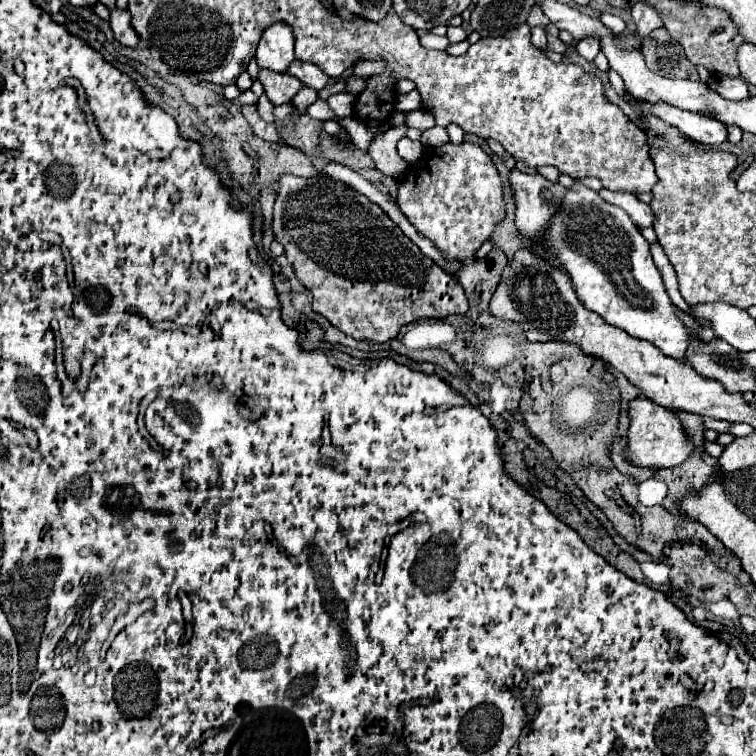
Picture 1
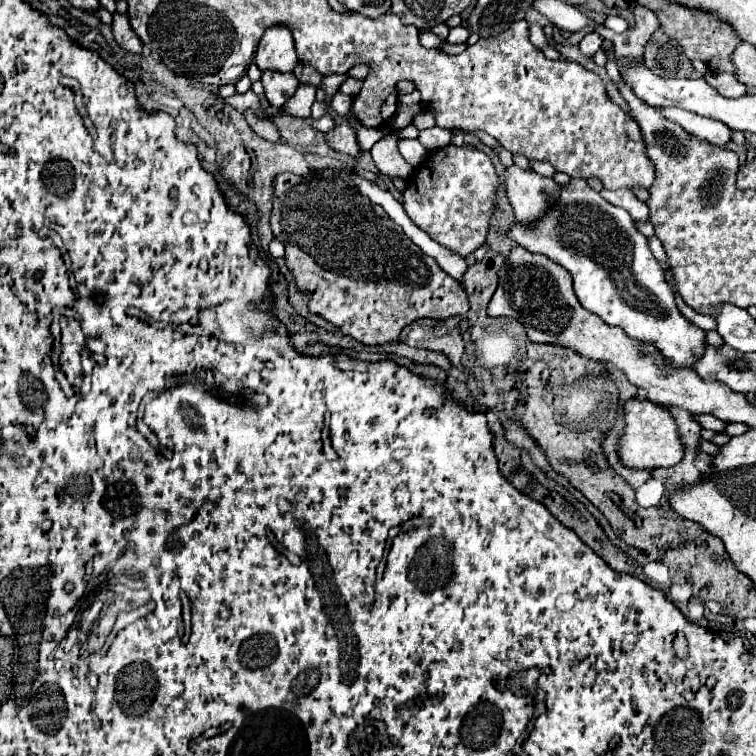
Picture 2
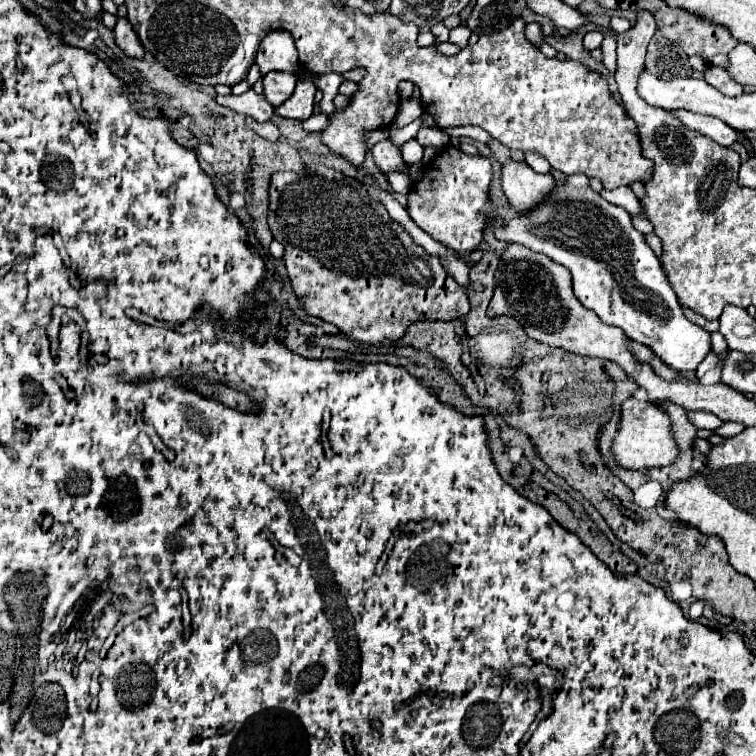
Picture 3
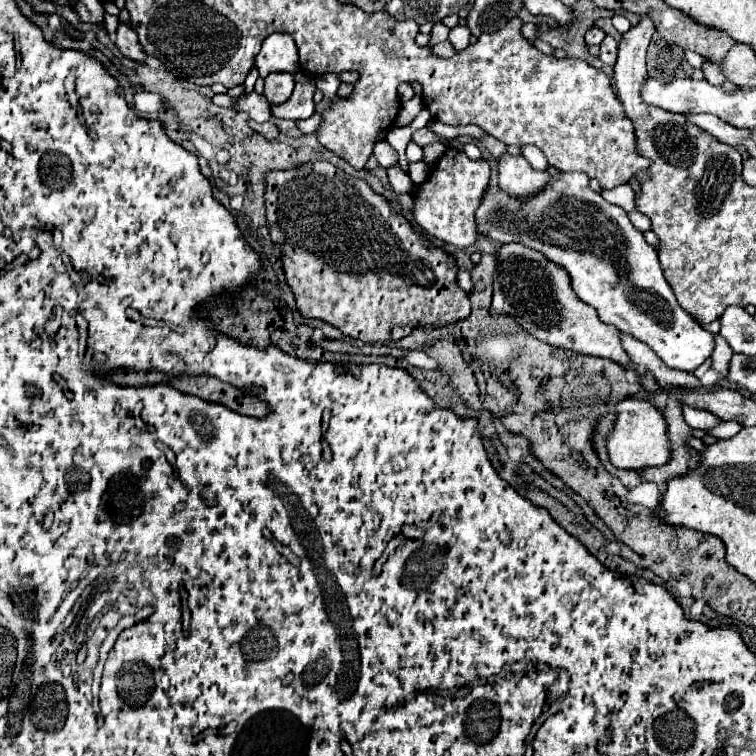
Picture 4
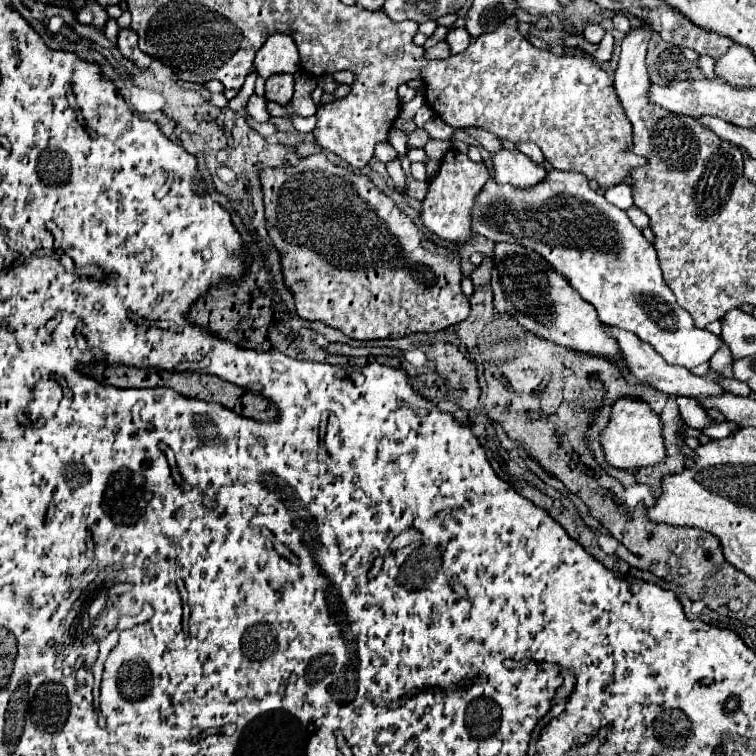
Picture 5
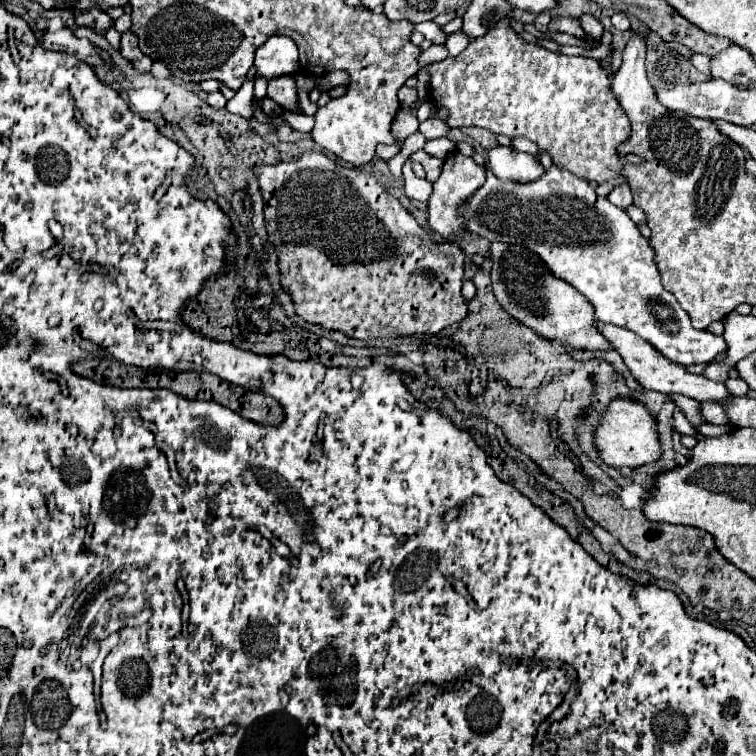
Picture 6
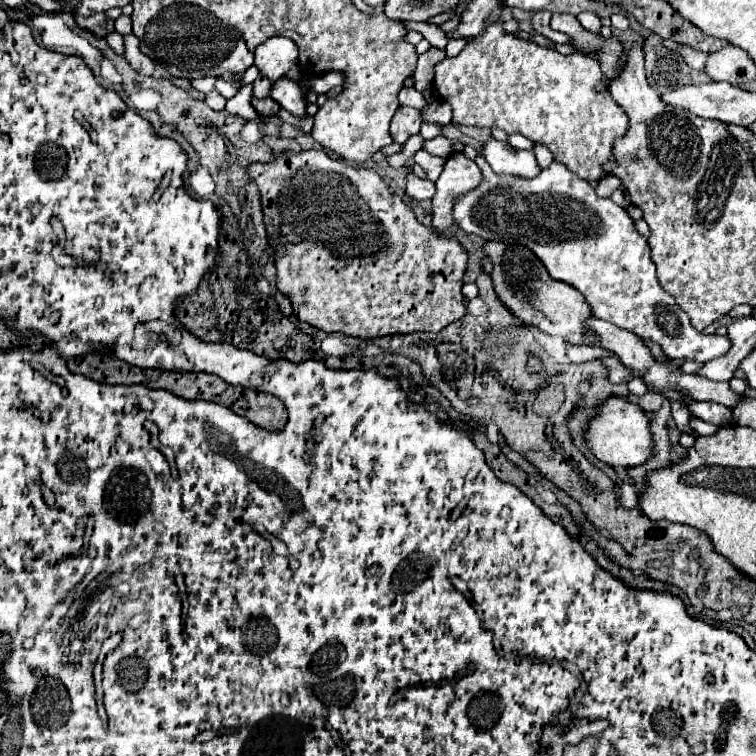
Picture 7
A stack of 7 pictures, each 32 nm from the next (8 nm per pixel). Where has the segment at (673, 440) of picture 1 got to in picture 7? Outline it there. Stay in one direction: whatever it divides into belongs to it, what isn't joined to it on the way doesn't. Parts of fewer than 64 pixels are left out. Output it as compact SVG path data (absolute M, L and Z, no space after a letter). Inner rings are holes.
M610 396L606 402L600 402L594 410L594 416L590 418L584 442L588 450L604 464L612 468L628 468L644 464L652 456L652 434L650 434L650 420L644 410L640 410L636 404L628 402L620 396Z

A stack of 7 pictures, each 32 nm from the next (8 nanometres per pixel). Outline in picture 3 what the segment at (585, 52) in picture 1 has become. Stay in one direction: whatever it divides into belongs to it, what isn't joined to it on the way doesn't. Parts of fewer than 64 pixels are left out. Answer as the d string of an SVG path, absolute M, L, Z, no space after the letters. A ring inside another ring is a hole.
M592 30L592 32L588 32L588 34L584 36L584 48L586 48L588 52L594 50L594 48L600 48L602 40L604 40L604 34L602 34L600 30Z

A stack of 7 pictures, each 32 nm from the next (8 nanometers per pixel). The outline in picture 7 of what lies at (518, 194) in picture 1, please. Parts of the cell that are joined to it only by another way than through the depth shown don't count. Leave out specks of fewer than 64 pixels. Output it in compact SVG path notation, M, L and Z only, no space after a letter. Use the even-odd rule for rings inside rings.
M490 138L486 144L482 144L480 154L498 174L518 174L524 178L540 174L540 166L536 164L534 154L530 150L516 150L508 142Z

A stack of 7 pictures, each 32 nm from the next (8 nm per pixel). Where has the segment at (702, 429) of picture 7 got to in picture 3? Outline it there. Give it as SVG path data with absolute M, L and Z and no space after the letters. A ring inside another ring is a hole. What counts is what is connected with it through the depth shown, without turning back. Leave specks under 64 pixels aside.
M724 422L720 428L716 428L712 434L718 434L718 436L722 436L722 438L732 438L732 436L736 436L736 434L740 434L744 430L744 426L742 424L728 424L728 422Z

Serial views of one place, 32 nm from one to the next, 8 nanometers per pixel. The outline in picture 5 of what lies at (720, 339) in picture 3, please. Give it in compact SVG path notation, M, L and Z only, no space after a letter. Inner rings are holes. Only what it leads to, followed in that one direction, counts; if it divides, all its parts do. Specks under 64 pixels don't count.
M722 341L722 346L718 349L716 354L712 356L709 362L710 367L720 372L724 377L733 377L730 349L724 341Z

